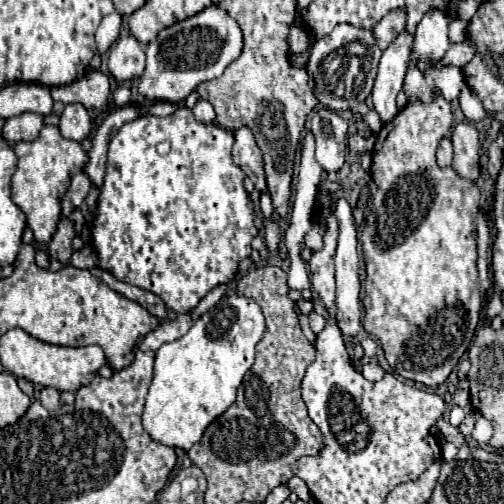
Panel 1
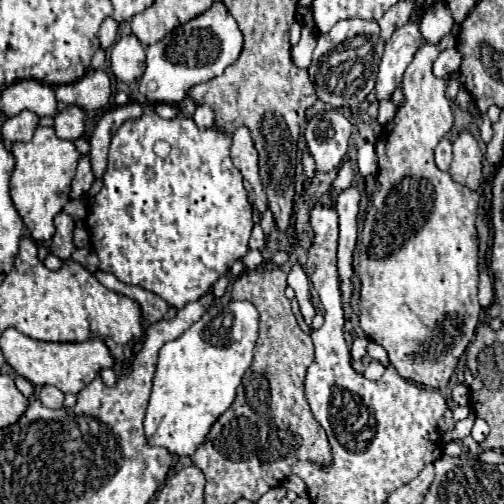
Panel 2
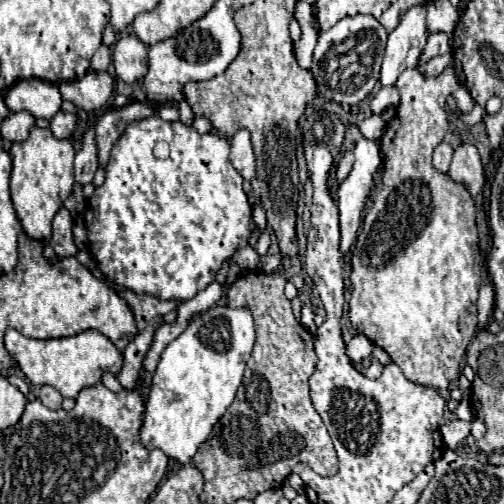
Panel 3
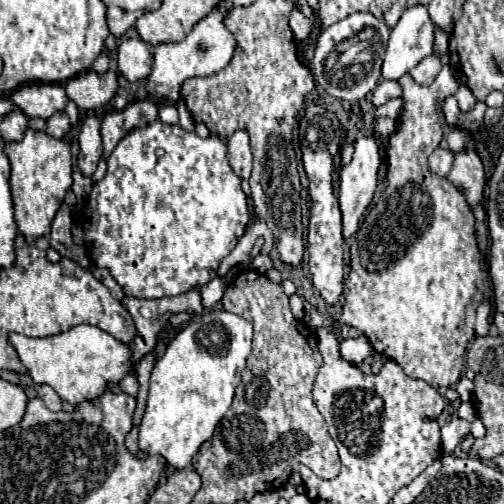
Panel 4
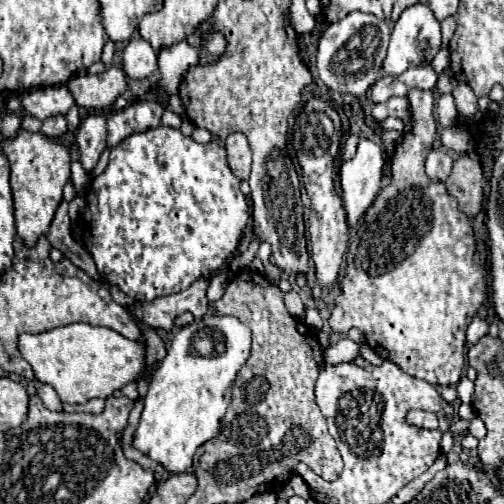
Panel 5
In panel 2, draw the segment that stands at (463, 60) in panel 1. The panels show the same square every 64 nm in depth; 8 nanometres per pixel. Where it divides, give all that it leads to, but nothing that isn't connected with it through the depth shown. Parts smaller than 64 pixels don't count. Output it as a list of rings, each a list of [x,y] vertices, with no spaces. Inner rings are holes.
[[[456,46],[444,50],[444,52],[434,60],[434,74],[436,74],[438,78],[448,76],[448,72],[460,68],[462,58],[464,58],[464,56],[462,56],[462,52],[460,52]]]

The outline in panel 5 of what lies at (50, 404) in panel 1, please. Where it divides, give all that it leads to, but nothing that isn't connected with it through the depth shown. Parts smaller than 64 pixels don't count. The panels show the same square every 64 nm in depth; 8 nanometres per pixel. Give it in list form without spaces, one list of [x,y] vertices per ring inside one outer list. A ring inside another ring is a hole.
[[[40,384],[38,386],[38,396],[42,398],[42,402],[44,402],[44,406],[48,410],[56,410],[56,412],[62,410],[62,402],[60,402],[60,398],[58,398],[58,394],[56,394],[56,390],[52,386]]]

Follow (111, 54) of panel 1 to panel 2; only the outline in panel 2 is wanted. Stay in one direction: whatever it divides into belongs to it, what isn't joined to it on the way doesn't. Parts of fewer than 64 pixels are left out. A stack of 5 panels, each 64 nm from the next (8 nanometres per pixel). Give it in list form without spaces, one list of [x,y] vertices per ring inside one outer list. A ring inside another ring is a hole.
[[[122,36],[110,54],[112,72],[118,80],[130,84],[144,74],[144,48],[136,36]]]

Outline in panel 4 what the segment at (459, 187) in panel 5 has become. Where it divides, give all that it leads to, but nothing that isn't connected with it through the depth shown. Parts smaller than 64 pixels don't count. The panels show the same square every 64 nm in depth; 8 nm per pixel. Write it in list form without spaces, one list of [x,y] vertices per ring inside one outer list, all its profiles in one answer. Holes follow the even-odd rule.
[[[474,150],[456,152],[452,170],[446,178],[466,194],[466,200],[470,206],[476,206],[480,202],[484,184],[486,184],[486,176],[484,176],[482,160]]]

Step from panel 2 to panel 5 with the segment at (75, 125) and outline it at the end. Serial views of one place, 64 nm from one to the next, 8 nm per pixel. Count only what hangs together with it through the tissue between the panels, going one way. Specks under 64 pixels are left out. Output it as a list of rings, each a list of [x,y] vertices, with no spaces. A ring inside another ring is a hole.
[[[56,114],[56,116],[50,116],[50,118],[44,120],[40,132],[46,134],[46,136],[50,136],[50,138],[58,138],[58,136],[62,136],[66,130],[68,130],[68,128],[66,128],[66,116]]]

